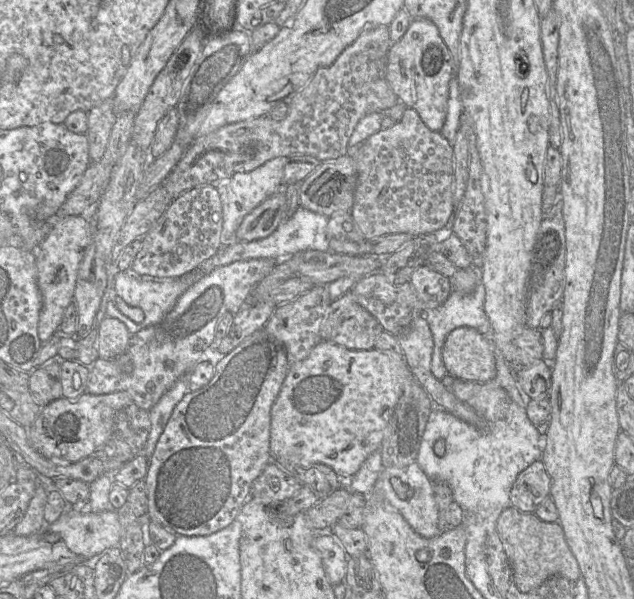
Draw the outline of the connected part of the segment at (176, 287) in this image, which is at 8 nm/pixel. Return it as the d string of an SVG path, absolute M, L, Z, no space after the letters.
M120 271L116 275L113 276L114 279L114 288L117 295L123 299L123 301L131 307L140 308L144 313L144 320L141 323L136 323L132 321L130 318L123 315L115 306L112 301L108 302L108 287L110 285L110 275L107 275L107 285L104 291L104 294L101 299L101 303L99 309L95 316L96 323L102 321L104 317L106 317L105 311L106 306L108 313L111 318L118 319L122 322L128 332L133 335L138 331L156 325L160 323L164 317L172 310L175 306L179 297L194 283L184 281L183 278L158 278L154 276L140 276L136 275L132 272L128 271Z

